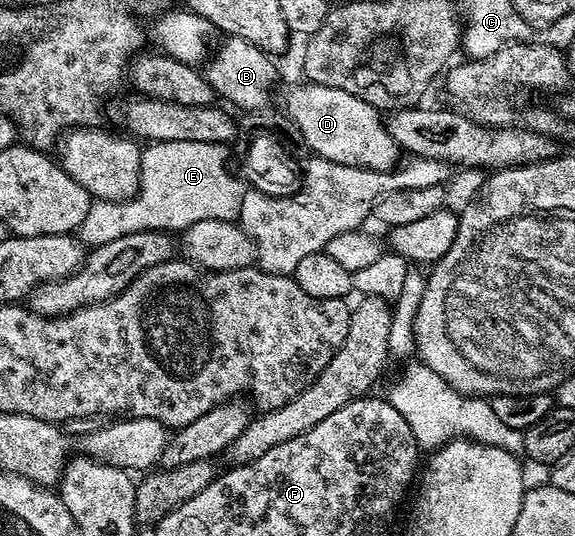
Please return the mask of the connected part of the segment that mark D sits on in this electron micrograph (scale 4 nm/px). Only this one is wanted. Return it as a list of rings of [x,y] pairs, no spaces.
[[[302,84],[293,86],[284,95],[282,108],[289,120],[297,125],[307,149],[314,156],[324,157],[333,163],[377,171],[394,169],[400,164],[399,144],[393,135],[389,135],[380,110],[365,103],[365,99],[357,99],[357,95],[349,95],[349,91],[341,91],[337,87]]]

